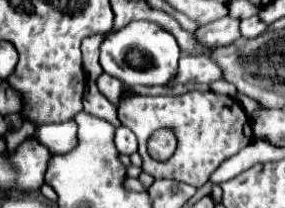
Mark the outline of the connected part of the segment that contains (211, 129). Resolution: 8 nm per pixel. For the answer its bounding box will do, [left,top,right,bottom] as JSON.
[118,91,252,187]

